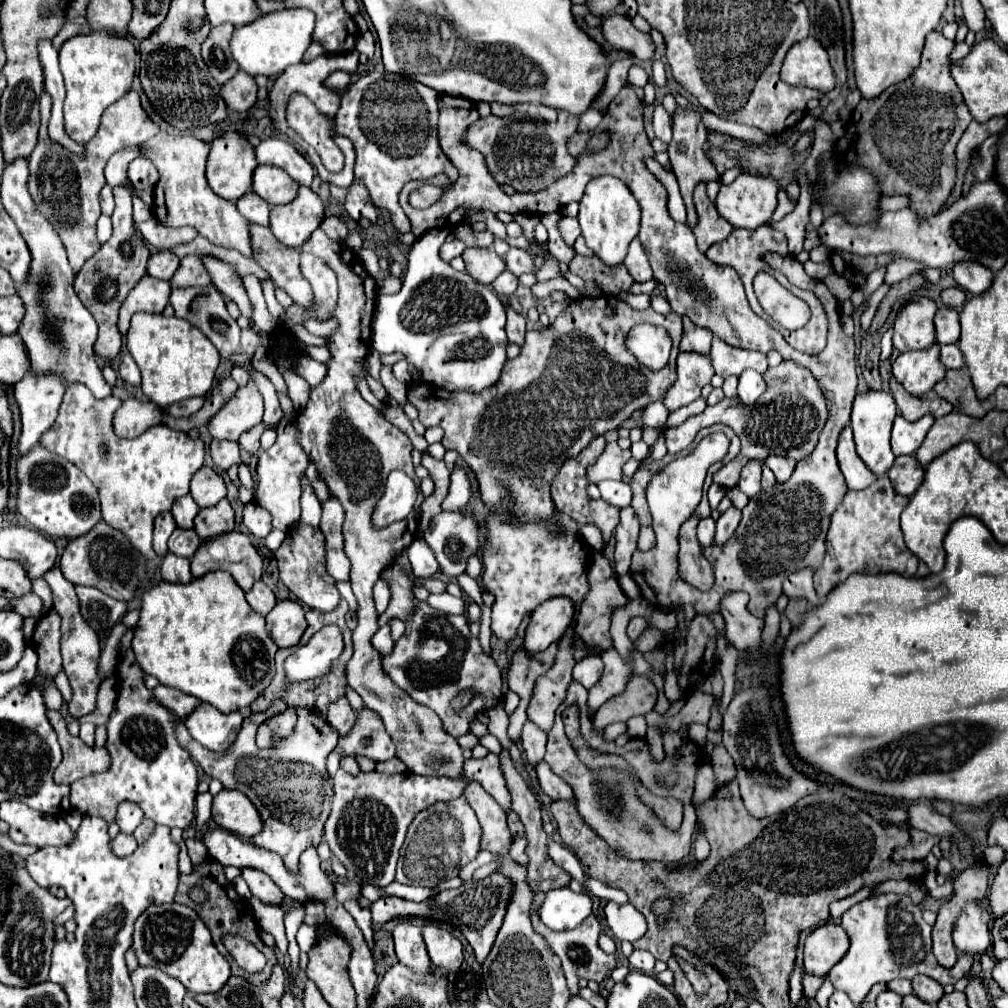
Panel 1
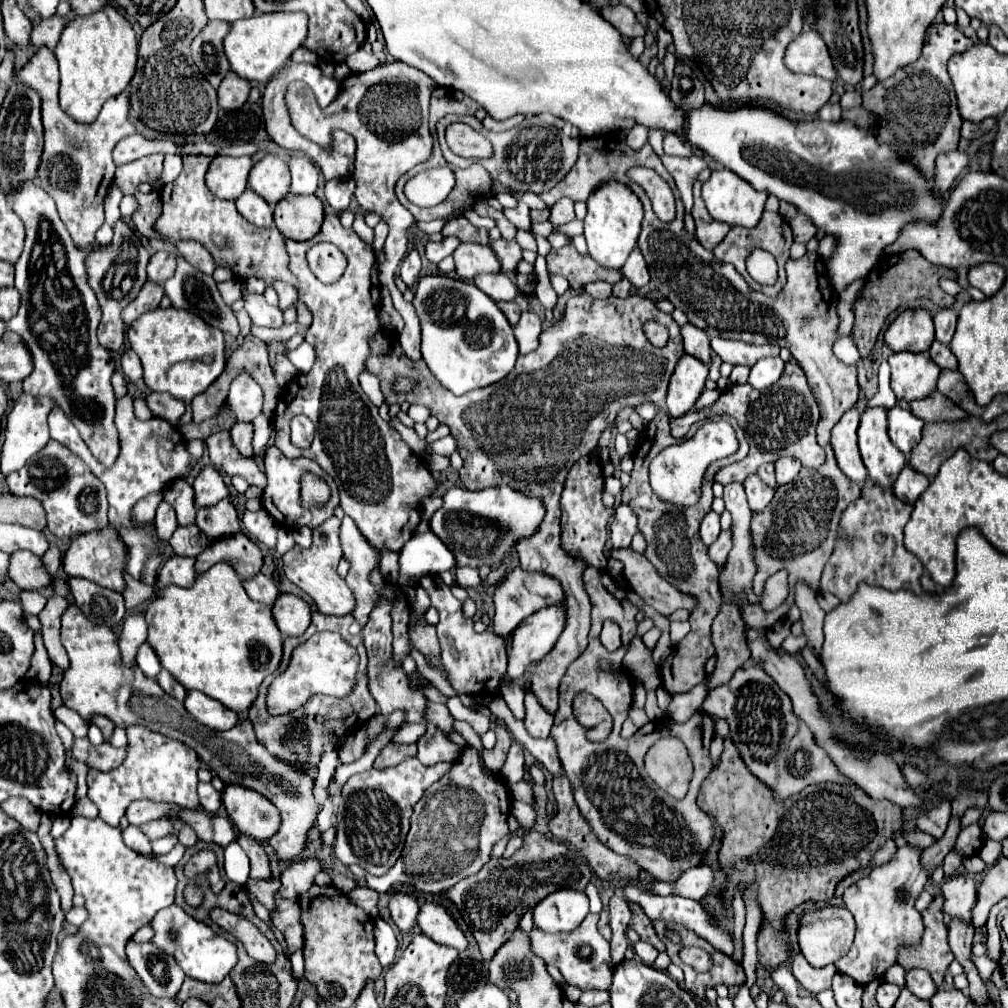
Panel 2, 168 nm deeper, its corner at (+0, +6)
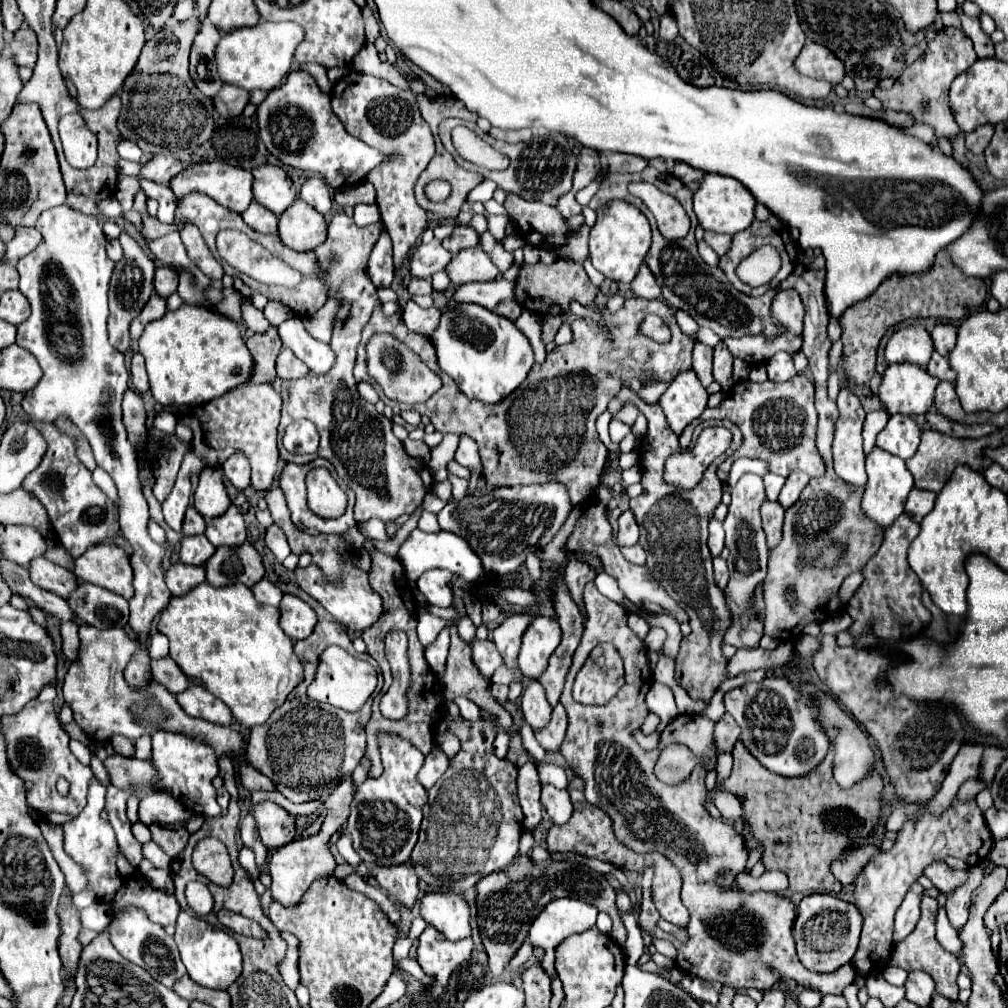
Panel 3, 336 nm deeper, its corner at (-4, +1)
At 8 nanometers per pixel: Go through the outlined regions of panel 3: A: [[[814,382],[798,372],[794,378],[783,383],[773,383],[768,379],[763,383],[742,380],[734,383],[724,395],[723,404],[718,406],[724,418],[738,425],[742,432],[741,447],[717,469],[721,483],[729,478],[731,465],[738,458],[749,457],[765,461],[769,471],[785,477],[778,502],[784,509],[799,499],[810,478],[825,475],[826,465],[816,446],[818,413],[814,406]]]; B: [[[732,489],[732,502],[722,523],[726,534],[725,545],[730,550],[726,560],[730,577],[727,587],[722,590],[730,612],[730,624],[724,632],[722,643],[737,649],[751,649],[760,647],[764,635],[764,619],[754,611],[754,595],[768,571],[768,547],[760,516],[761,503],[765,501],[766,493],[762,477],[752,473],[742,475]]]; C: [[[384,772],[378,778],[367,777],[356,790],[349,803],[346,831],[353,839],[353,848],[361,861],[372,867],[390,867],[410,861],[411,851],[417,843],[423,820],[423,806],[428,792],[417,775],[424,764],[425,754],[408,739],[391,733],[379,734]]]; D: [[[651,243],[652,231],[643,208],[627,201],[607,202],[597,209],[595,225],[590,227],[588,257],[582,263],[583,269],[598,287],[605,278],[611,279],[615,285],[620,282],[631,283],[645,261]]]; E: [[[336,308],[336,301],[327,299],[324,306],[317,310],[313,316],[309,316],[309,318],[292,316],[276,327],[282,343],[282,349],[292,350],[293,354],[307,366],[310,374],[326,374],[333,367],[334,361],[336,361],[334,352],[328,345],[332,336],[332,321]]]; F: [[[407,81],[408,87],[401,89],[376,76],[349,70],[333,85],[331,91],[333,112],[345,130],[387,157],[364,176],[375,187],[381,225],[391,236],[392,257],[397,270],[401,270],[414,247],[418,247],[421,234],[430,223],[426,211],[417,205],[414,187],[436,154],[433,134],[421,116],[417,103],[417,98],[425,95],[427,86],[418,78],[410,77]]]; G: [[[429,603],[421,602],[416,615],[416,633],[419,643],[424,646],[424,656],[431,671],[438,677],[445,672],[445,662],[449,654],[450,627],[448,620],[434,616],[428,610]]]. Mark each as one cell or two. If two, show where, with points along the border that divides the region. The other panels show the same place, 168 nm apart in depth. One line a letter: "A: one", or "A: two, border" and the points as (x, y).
A: two, border (810, 477), (804, 471), (795, 469), (785, 478)
B: one
C: one
D: two, border (587, 257), (590, 259), (593, 267), (606, 277)
E: two, border (302, 318), (301, 323), (304, 329), (313, 338), (327, 343)
F: one
G: two, border (448, 626), (444, 626), (434, 640), (425, 647)

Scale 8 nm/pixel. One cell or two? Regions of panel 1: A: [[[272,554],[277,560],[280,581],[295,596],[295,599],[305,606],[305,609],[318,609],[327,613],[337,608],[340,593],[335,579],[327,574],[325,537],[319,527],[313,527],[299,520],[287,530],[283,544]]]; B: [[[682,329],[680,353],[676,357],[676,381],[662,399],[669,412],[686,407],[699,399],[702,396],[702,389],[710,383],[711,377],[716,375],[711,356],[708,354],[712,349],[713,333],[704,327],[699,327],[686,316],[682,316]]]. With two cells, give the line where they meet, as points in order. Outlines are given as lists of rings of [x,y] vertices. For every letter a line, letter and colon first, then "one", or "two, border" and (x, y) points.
A: one
B: two, border (680, 352), (694, 351), (708, 354)

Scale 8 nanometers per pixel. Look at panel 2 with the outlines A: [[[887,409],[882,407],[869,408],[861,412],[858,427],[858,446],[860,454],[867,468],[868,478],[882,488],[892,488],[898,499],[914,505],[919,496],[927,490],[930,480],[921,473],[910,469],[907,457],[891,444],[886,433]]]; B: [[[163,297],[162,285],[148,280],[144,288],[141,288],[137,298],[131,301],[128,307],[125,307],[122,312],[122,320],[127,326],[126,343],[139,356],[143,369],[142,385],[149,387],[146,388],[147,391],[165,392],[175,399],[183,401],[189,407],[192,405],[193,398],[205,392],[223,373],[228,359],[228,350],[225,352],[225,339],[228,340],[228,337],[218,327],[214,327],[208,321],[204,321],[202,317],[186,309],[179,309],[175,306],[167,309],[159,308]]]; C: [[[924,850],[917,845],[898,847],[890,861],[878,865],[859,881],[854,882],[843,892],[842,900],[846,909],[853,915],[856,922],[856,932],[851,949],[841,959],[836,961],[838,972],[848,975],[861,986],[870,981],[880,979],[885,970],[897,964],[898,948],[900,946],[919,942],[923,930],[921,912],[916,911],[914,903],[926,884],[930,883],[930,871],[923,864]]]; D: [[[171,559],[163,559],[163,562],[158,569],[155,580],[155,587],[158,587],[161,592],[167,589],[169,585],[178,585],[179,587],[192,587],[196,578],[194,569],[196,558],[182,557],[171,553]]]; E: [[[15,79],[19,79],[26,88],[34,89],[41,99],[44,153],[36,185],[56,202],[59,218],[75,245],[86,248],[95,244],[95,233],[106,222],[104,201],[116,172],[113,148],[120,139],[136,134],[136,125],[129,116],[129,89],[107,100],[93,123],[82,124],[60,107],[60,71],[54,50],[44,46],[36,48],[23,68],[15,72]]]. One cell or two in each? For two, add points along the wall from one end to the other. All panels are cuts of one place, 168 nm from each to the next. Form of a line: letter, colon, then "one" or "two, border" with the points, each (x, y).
A: two, border (907, 463), (896, 477), (892, 487)
B: two, border (158, 308), (141, 314), (127, 327)
C: one
D: one
E: one

